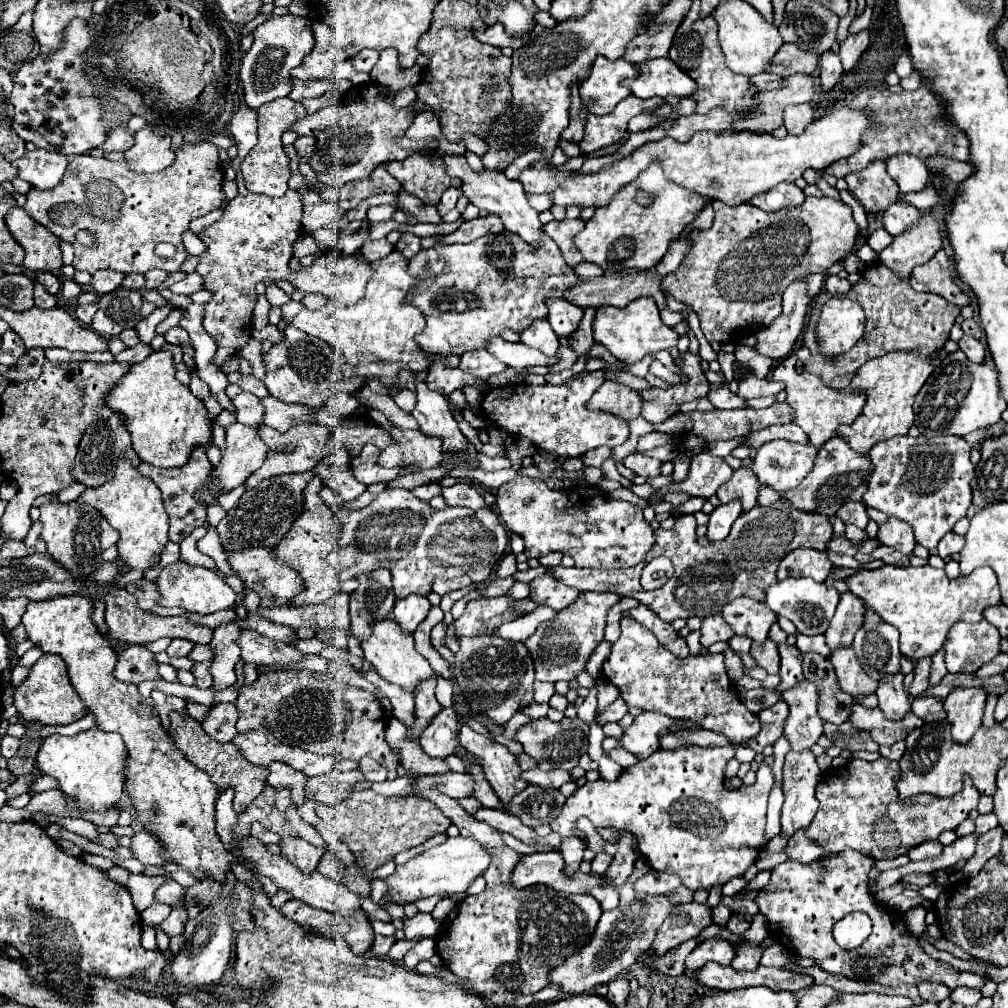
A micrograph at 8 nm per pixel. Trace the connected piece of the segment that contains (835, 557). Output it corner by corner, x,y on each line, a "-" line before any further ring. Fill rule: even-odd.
831,553
830,555
828,554
828,557
834,566
853,568
853,569
857,569
862,566
860,563
856,561
856,559
854,559
854,557
850,557
847,555

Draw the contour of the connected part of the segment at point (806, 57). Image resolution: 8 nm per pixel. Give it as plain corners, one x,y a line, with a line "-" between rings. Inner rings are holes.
784,43
780,51
772,57
768,71
778,73
782,77
790,77
798,73
810,75
816,67
818,67
818,57
814,53
806,53
798,49
794,43

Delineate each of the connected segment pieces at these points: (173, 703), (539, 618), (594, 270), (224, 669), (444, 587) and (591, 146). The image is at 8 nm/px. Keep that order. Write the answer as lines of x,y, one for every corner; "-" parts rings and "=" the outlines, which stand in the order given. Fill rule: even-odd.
154,691
152,693
152,701
154,701
154,709
156,709
156,713
158,713
164,729
168,727
168,715
172,711
178,711
180,715
188,715
186,713
186,701
180,699
180,697
168,697
168,695
160,693
160,691
=
536,607
532,613
520,617
520,619
514,619
510,623
504,623
498,627
498,635
504,637
504,639
514,639
514,641
524,641
526,637
532,635
532,631
542,623
542,621
548,621
556,615
556,611
552,609
544,609
544,607
=
586,261
578,263
578,265
574,267
574,273
576,273
582,281
584,281
584,279
594,279
594,277
604,275
604,273
602,273
602,269
598,269
596,265
590,265
590,263
586,263
=
222,625
214,631
214,639
210,641
210,649
214,653
210,675
214,679
212,691
222,691
236,683
234,665
240,661
238,657
238,645
234,645
234,637
238,637
238,625
=
462,575
462,577
456,577
456,579
438,579
438,581
434,581
432,589
438,595
446,595
450,591
458,591
458,589
468,587
470,583
472,583
472,579
468,575
=
630,95
630,97
626,97
626,101
622,101
618,105
618,109
614,109
614,113
610,113
606,117
588,115
586,135
578,144
581,152
593,153
620,141
624,137
624,133
628,129
628,121
632,117
646,109
654,109
656,105
662,105
662,103
664,103
664,99
660,99
660,97
638,99
638,97

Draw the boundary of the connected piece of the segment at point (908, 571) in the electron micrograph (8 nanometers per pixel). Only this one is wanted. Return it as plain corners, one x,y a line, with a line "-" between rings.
882,565
880,569
848,577
846,585
864,603
866,611
874,611
884,623
890,623
900,631
900,653
912,661
932,657
944,645
946,633
956,621
978,623
986,607
1000,603
996,575
990,567
980,567
970,575
948,579
944,569
934,569
930,565

